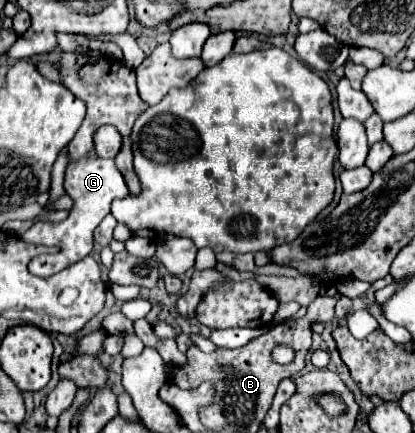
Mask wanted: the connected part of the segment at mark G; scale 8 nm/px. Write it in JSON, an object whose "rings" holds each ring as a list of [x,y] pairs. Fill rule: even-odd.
{"rings":[[[87,154],[87,158],[79,158],[79,162],[69,162],[65,170],[65,192],[73,196],[73,208],[69,216],[59,224],[37,222],[27,232],[21,234],[23,240],[41,246],[57,246],[59,252],[51,256],[37,256],[29,262],[29,270],[35,276],[47,278],[57,274],[59,270],[79,262],[93,250],[93,230],[99,226],[103,216],[109,214],[109,206],[115,198],[125,198],[129,194],[121,172],[117,170],[113,160],[103,160],[95,154]],[[47,230],[47,232],[45,232]]]}

